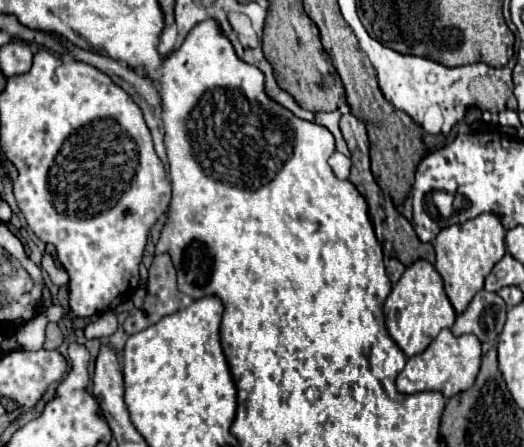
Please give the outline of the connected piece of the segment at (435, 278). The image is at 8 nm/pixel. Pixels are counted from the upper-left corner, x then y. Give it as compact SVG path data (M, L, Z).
M417 260L403 272L401 280L387 296L383 312L389 336L399 344L407 358L411 358L413 354L421 354L421 350L425 350L425 346L429 346L429 342L433 342L433 338L437 338L443 328L451 328L457 318L443 290L441 276L427 260Z

